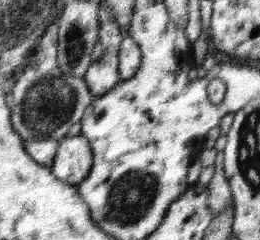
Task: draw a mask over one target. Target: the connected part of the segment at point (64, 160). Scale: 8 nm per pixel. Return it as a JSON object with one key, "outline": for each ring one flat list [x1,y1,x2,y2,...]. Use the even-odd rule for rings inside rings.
{"outline":[[71,136,59,141,51,170,59,180,74,186,87,180,94,163,94,151,85,136]]}

